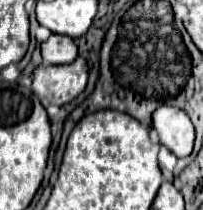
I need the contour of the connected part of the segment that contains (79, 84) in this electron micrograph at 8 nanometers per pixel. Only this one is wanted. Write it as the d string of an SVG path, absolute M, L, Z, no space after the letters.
M78 56L72 64L64 66L38 66L34 70L32 90L40 100L48 100L56 106L72 102L78 94L84 92L88 84L88 64Z

